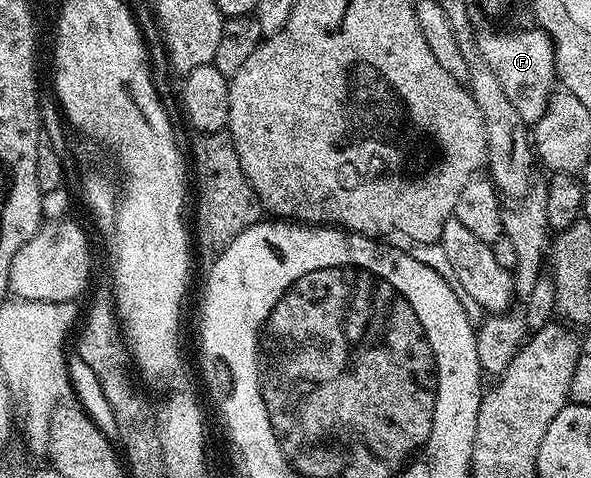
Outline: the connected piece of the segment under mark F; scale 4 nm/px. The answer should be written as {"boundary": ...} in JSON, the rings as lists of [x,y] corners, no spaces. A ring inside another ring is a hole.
{"boundary":[[[490,29],[478,34],[479,50],[499,79],[508,100],[515,105],[526,125],[535,125],[547,113],[549,98],[558,82],[553,41],[546,31],[496,31]],[[554,83],[554,84],[553,84]]]}

